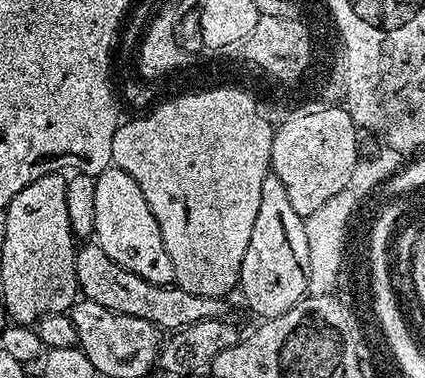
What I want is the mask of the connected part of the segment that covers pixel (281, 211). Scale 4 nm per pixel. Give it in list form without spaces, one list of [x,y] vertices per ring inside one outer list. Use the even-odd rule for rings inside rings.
[[[273,173],[264,177],[264,186],[260,188],[260,209],[256,212],[256,221],[252,225],[252,237],[248,241],[248,253],[244,253],[244,261],[240,265],[238,287],[242,291],[242,299],[250,306],[259,320],[280,317],[280,313],[288,313],[292,305],[296,305],[308,294],[308,233],[305,218],[292,209],[288,202],[288,192]]]

